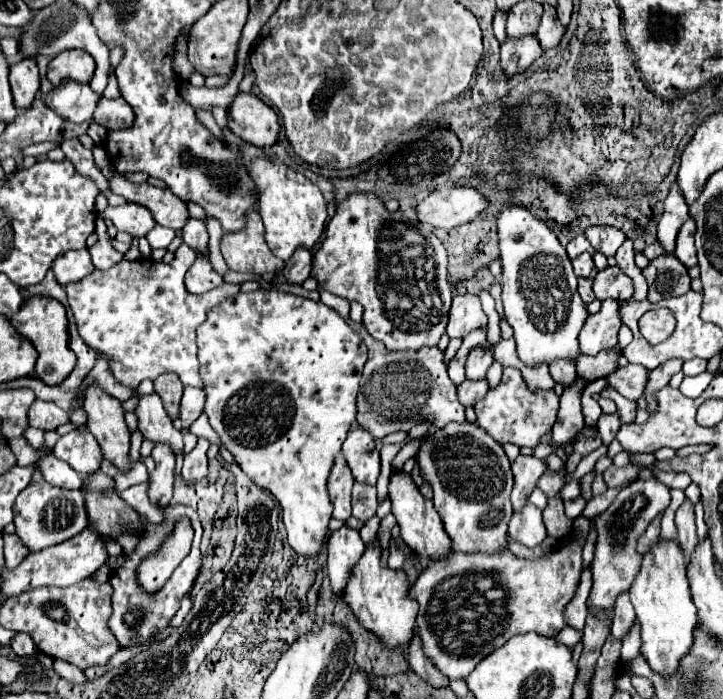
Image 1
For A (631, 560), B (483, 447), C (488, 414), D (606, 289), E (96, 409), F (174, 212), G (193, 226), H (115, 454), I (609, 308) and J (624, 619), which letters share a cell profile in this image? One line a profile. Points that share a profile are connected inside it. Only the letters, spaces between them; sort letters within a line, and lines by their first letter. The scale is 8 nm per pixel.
A
B
C
D
E H
F
G
I
J

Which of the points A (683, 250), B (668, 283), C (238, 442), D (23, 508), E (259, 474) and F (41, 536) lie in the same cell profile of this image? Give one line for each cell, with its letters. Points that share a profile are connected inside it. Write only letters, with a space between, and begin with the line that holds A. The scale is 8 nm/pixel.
A
B
C E
D F

